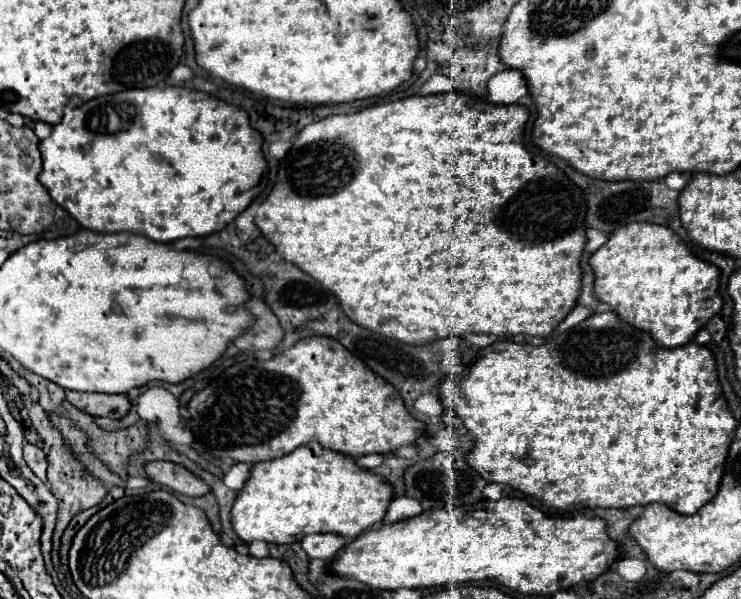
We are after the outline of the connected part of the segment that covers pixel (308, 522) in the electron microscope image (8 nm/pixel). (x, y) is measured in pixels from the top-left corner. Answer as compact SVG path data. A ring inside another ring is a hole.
M308 442L282 458L258 462L252 466L250 478L240 490L236 504L232 506L232 526L234 532L248 544L254 540L268 544L292 544L316 532L334 532L346 538L356 538L368 528L382 524L392 494L394 488L382 476L360 468L354 458L328 450L318 442Z

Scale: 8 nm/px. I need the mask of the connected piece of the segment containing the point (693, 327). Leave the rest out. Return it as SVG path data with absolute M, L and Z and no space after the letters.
M630 222L616 228L616 232L610 234L608 242L592 254L590 266L596 274L594 292L598 294L598 298L610 304L610 308L622 320L628 320L628 324L636 328L646 328L646 332L650 332L652 338L664 348L688 344L698 334L698 330L704 328L706 322L716 316L724 306L724 300L718 292L720 268L696 258L676 232L660 224Z

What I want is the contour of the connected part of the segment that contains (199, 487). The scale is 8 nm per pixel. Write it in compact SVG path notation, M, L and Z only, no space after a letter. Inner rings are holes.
M148 462L146 464L148 478L182 494L182 496L204 496L210 492L210 486L194 476L190 470L186 470L180 464L174 462Z

